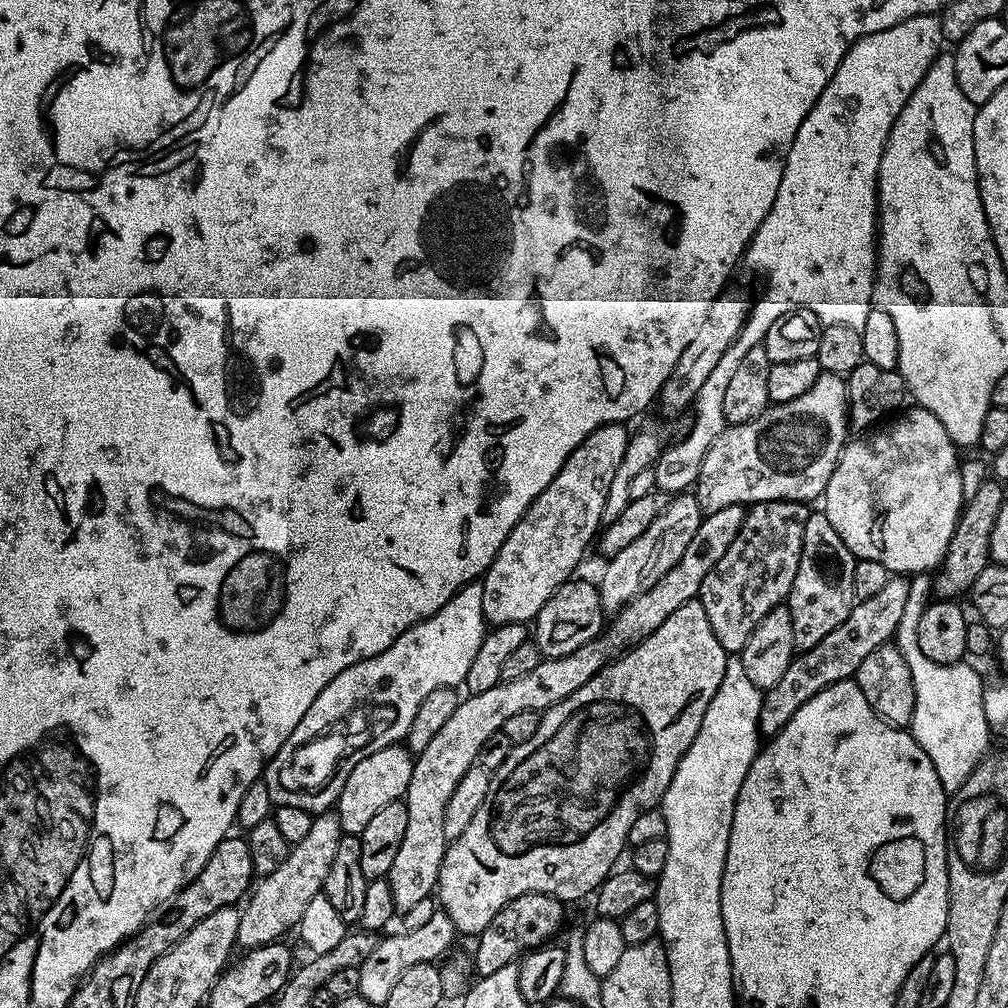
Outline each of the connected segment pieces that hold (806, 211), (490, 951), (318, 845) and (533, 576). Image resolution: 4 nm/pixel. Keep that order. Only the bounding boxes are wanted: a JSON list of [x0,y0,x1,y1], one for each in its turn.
[[654,14,943,494],[474,892,565,977],[236,810,341,950],[482,423,630,625]]

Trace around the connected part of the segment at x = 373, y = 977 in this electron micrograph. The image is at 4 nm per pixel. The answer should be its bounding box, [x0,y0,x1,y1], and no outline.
[358,910,458,1006]

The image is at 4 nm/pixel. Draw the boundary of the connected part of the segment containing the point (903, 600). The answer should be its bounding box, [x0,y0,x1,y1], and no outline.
[758,575,912,737]

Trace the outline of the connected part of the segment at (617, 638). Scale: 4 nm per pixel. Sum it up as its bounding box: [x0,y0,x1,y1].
[386,504,745,914]

